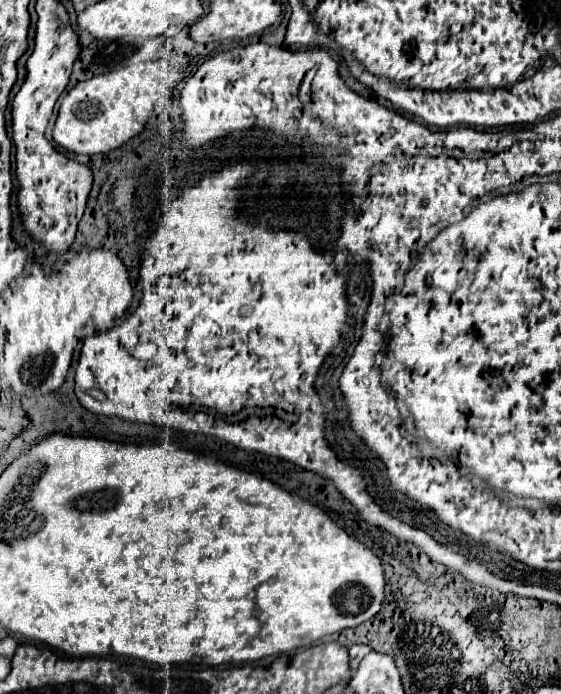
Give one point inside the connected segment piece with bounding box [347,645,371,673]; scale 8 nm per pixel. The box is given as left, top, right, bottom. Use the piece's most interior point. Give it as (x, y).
(356, 652)

